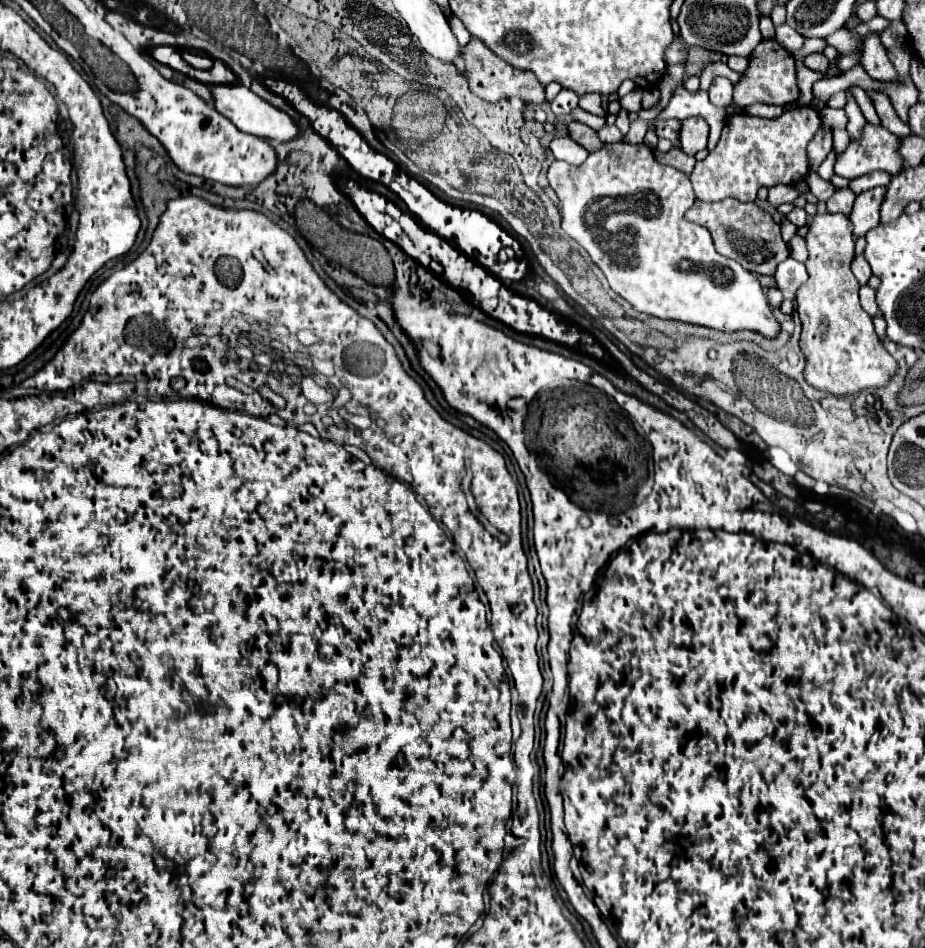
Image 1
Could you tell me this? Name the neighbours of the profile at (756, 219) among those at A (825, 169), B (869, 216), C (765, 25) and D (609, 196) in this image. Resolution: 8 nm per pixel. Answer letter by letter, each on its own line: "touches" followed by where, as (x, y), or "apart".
A: apart
B: apart
C: apart
D: touches (713, 242)

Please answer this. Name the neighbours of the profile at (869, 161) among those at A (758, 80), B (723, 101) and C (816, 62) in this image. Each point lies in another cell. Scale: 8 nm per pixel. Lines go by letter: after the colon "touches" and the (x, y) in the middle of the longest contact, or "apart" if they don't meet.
A: apart
B: apart
C: apart

